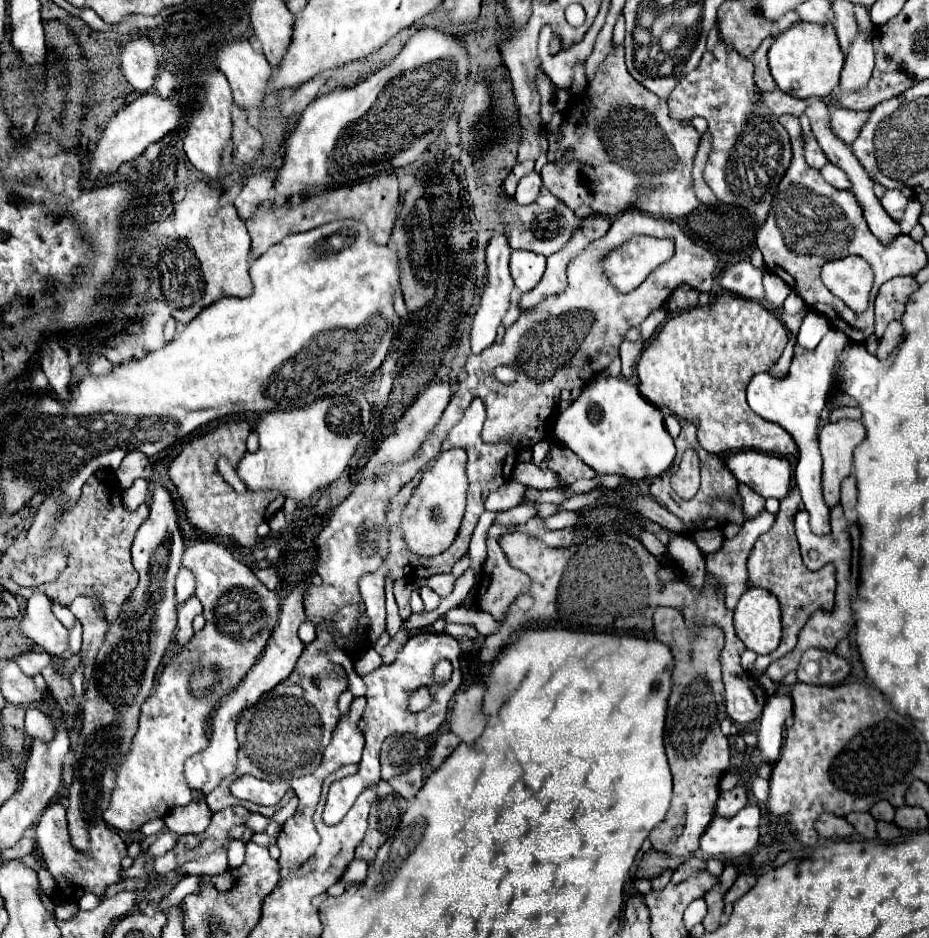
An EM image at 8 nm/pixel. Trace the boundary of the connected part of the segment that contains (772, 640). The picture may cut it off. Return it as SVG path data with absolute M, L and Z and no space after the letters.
M759 587L741 595L735 607L735 631L747 649L757 655L773 653L781 643L781 607L777 597Z

